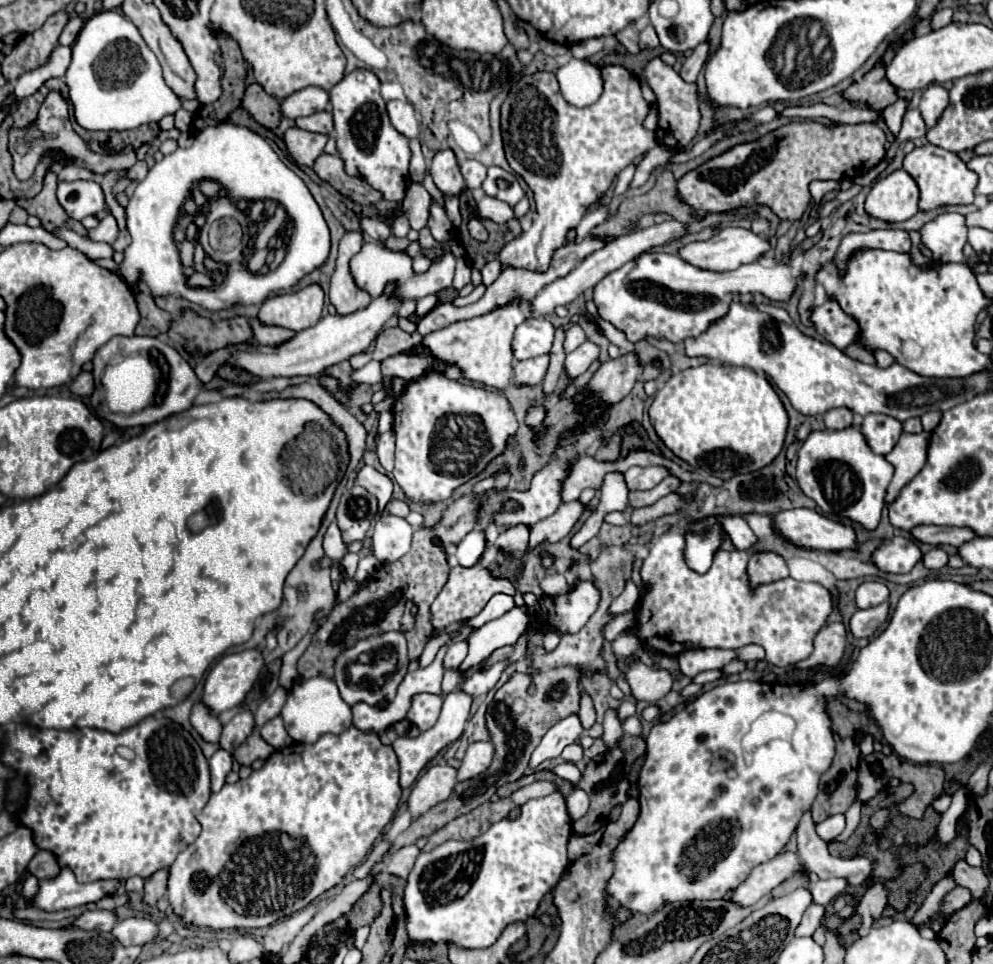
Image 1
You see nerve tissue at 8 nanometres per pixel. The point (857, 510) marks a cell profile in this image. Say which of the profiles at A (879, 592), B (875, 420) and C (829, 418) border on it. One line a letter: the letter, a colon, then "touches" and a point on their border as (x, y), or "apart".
A: apart
B: touches (867, 441)
C: touches (840, 428)

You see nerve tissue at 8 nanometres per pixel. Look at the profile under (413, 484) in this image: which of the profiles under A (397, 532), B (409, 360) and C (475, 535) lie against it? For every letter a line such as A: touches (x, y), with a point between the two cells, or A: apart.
A: apart
B: touches (423, 372)
C: apart

